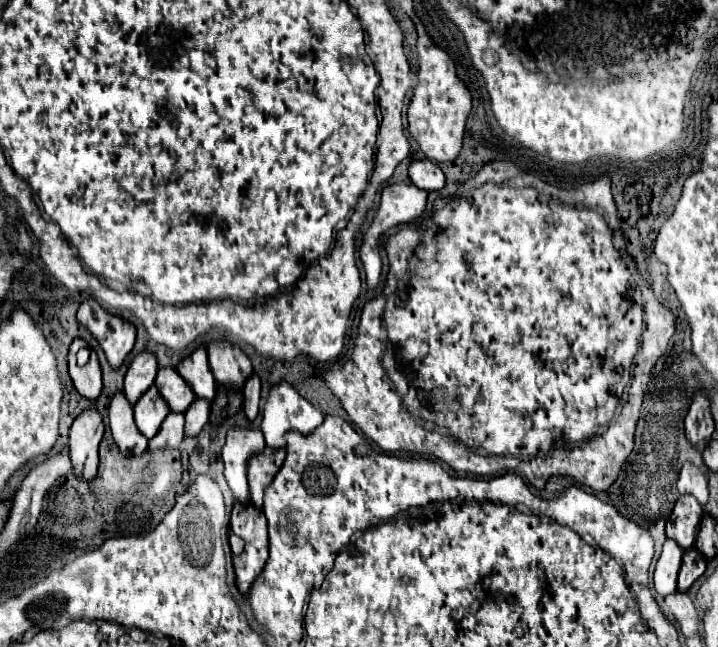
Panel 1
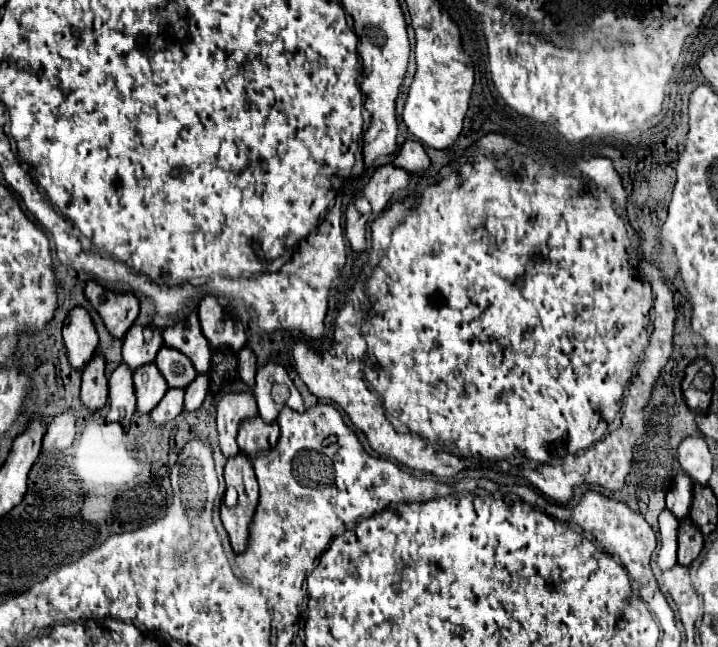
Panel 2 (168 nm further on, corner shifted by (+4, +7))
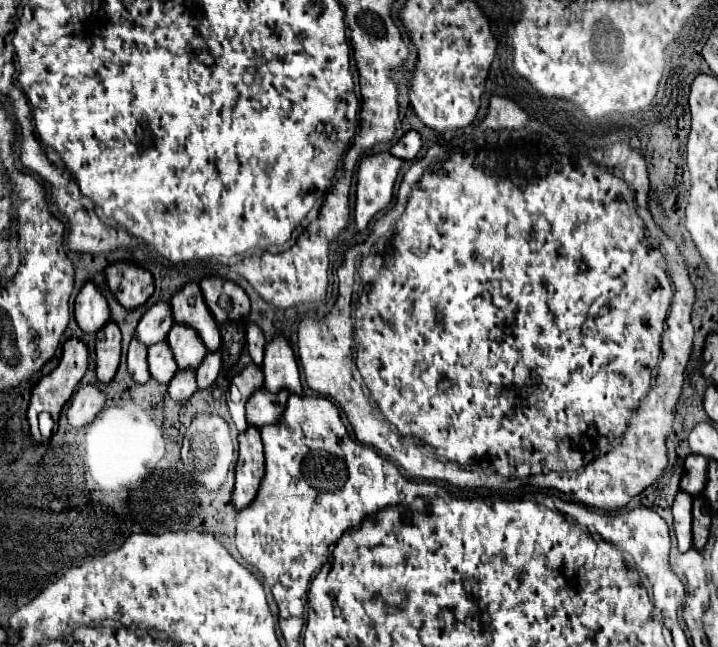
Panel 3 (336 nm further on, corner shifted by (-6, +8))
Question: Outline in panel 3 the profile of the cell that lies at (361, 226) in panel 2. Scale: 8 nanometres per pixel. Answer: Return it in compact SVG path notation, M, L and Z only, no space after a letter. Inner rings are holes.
M390 153L368 155L366 159L362 159L358 169L354 207L354 221L360 231L366 231L370 219L390 205L392 189L400 173L400 167L402 161Z

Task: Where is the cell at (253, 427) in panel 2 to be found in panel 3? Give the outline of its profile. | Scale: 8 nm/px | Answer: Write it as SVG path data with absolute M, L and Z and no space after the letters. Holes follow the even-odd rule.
M266 389L258 391L250 403L246 403L246 419L252 427L264 427L264 425L276 425L280 423L286 401L288 401L288 391L280 391L278 395L270 395Z

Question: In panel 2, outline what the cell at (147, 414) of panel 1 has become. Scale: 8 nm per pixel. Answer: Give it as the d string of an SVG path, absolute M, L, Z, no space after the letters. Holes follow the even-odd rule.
M144 364L144 368L136 368L134 372L134 388L138 398L138 414L148 414L166 394L168 384L164 384L164 376L156 364Z

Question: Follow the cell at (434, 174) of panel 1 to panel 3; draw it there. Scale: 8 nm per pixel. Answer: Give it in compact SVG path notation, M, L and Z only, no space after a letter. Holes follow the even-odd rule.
M408 131L392 149L390 153L402 161L414 161L416 155L420 153L422 149L422 139L420 139L420 133L418 131Z

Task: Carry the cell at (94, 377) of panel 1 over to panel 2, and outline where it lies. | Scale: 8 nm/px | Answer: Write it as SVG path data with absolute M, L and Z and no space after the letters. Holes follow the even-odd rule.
M82 306L72 308L64 320L62 334L72 368L82 370L98 346L98 334L88 310Z

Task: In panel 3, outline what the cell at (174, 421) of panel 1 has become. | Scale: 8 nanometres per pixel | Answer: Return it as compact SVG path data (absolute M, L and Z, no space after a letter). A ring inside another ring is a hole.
M178 371L174 379L168 383L168 395L176 403L188 401L196 393L196 373L194 371Z

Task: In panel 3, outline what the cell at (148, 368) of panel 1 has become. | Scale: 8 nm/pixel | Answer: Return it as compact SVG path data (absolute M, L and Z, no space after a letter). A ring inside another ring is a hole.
M156 303L140 319L140 323L136 327L136 337L146 347L152 347L156 343L166 341L172 325L174 325L174 319L170 315L170 305L168 303Z

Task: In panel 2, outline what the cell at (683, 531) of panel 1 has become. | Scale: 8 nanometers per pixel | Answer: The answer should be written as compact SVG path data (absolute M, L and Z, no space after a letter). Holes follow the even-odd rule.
M680 472L670 488L670 492L666 494L666 508L678 518L686 518L688 510L690 510L690 502L692 502L692 478L688 478L688 474Z

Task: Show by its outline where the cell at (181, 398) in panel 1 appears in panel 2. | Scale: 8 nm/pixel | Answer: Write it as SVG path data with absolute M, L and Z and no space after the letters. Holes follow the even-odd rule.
M162 346L158 356L156 356L156 366L162 372L162 376L166 378L170 388L186 388L192 378L196 378L196 370L192 368L192 362L188 360L188 356L184 356L182 352L176 352L174 348Z

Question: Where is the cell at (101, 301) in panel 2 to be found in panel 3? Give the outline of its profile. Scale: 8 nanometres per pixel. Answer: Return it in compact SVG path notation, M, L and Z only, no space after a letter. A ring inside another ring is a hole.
M114 263L104 271L106 285L126 311L142 307L154 291L154 279L150 271L136 267L134 263Z

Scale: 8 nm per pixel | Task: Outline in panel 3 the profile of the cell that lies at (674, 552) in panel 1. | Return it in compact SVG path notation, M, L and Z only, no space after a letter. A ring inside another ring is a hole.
M678 493L672 505L674 533L678 539L678 551L686 553L692 547L692 499L686 493Z

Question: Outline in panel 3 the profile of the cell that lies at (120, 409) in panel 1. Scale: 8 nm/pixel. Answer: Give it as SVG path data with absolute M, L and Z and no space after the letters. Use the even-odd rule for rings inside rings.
M136 337L130 343L130 351L128 351L128 373L130 377L138 383L144 385L150 379L148 373L148 363L146 363L146 347L142 347Z

